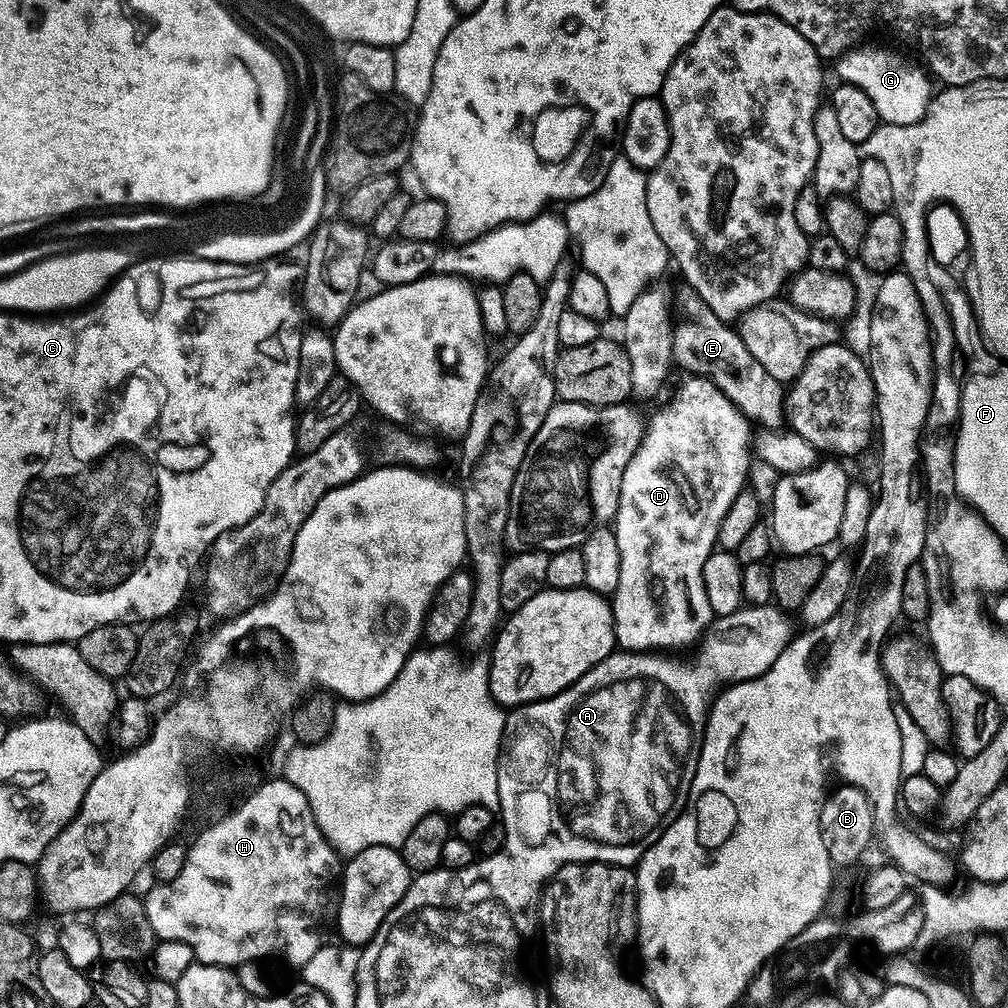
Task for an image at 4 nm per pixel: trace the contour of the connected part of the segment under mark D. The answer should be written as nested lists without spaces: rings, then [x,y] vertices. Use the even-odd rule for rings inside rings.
[[[692,376],[691,378],[688,378],[688,381],[686,381],[685,384],[682,385],[681,388],[678,389],[677,392],[669,398],[668,404],[662,405],[661,408],[653,414],[652,421],[650,419],[647,421],[642,442],[638,446],[638,450],[634,454],[634,458],[630,458],[630,466],[626,466],[626,474],[622,474],[622,498],[618,502],[618,514],[616,515],[616,519],[614,521],[614,531],[616,533],[616,537],[618,538],[618,554],[622,554],[622,571],[618,574],[618,586],[616,587],[616,591],[611,593],[610,603],[612,606],[614,626],[616,627],[616,642],[621,649],[627,650],[629,652],[652,652],[653,650],[668,650],[671,649],[668,647],[671,646],[672,640],[693,639],[692,641],[695,641],[697,639],[698,628],[696,632],[696,608],[707,610],[710,606],[710,598],[706,598],[706,586],[702,582],[702,566],[706,562],[706,558],[710,558],[710,554],[717,547],[716,539],[718,538],[718,530],[722,526],[722,520],[726,518],[726,510],[730,510],[730,506],[734,502],[734,498],[738,498],[738,494],[745,491],[746,481],[749,479],[749,464],[754,459],[754,452],[752,449],[753,444],[754,428],[750,423],[748,417],[745,416],[744,413],[736,407],[736,404],[732,402],[730,398],[728,398],[726,394],[724,394],[722,390],[718,388],[713,380],[707,379],[702,376]]]

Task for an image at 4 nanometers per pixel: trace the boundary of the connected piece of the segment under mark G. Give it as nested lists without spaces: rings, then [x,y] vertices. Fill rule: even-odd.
[[[857,46],[835,61],[834,67],[840,75],[839,79],[845,84],[858,86],[858,90],[863,90],[870,102],[874,102],[876,115],[883,123],[906,126],[921,120],[934,95],[933,81],[929,73],[915,59],[907,60],[888,48],[864,47],[868,46]]]

